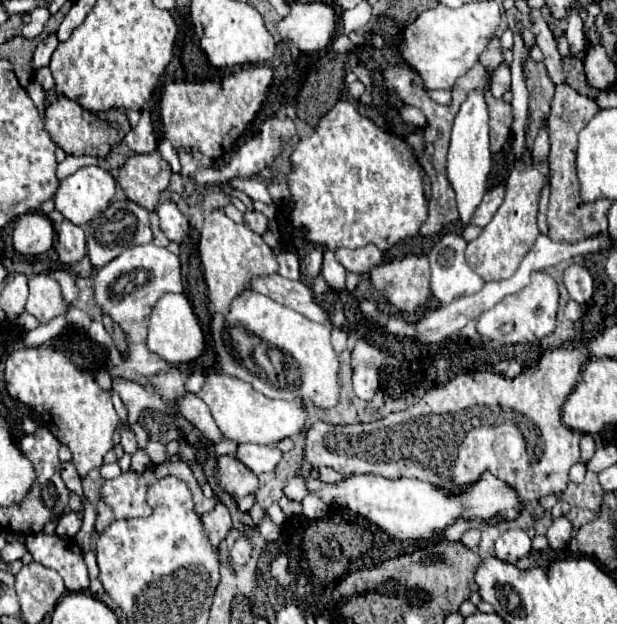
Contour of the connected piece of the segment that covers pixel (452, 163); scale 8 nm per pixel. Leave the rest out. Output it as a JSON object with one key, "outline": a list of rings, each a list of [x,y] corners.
{"outline":[[[471,91],[465,103],[459,109],[459,115],[453,125],[451,147],[447,155],[447,175],[457,195],[457,209],[461,215],[463,227],[471,225],[471,217],[479,207],[483,195],[487,193],[487,177],[491,171],[491,153],[489,153],[489,115],[483,101],[483,91]]]}

